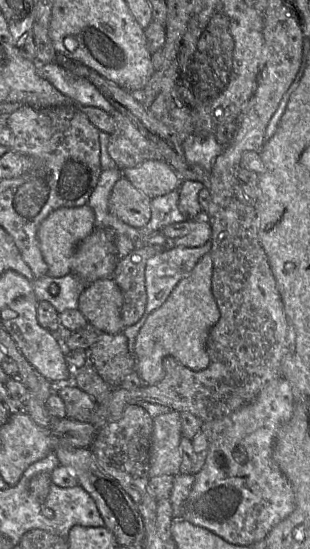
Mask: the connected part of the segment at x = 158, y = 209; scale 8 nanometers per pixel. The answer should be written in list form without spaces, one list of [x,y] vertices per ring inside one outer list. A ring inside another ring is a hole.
[[[179,189],[151,199],[151,217],[148,223],[139,229],[141,237],[149,237],[163,227],[177,222],[189,220],[178,208]]]

